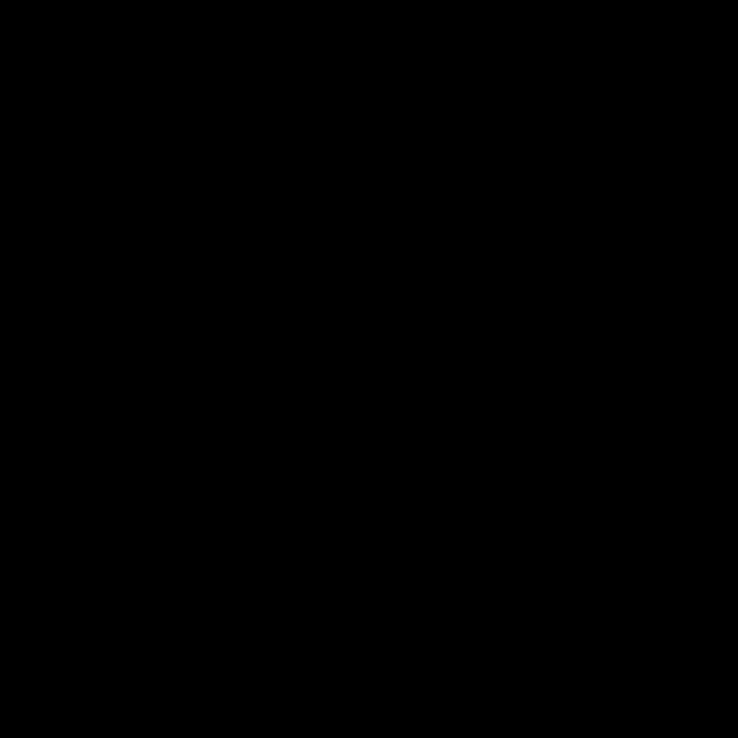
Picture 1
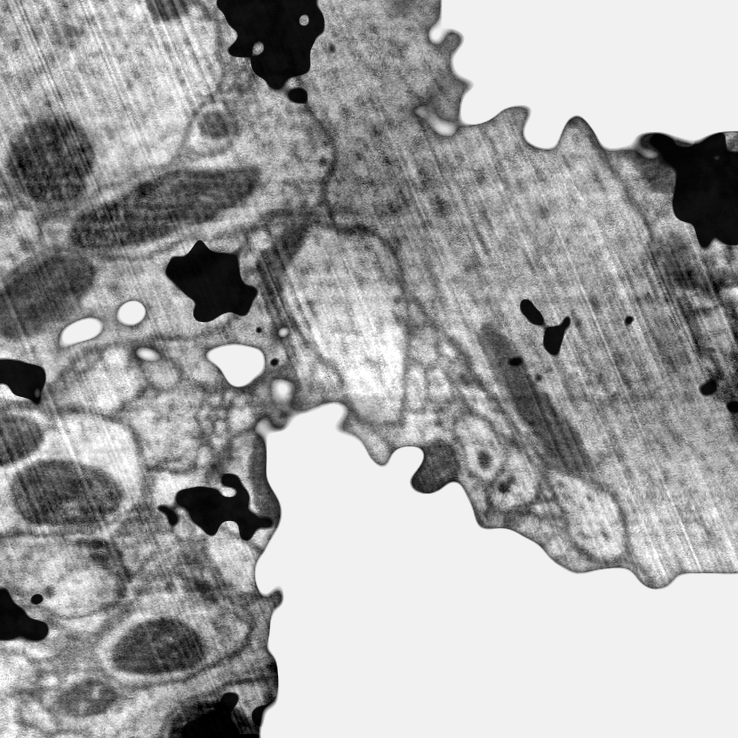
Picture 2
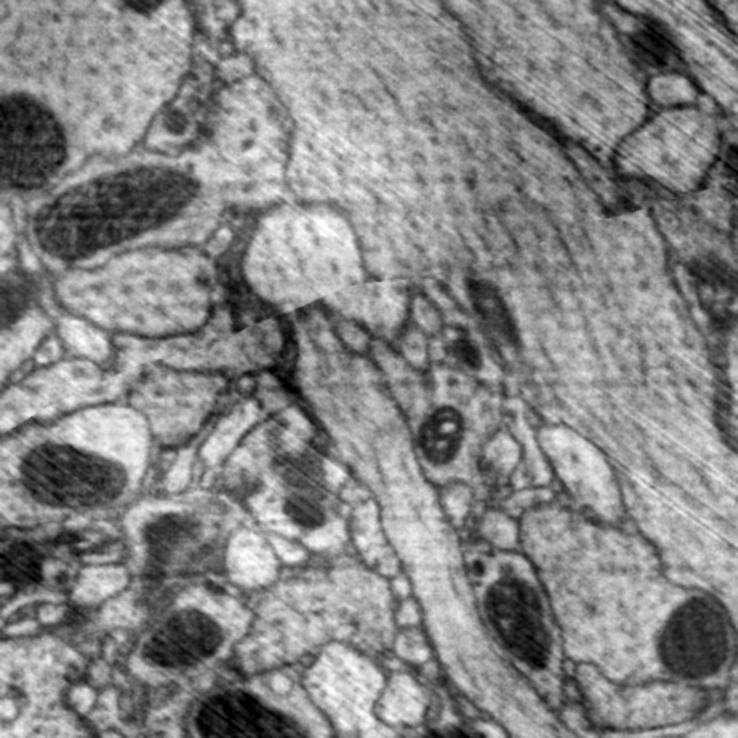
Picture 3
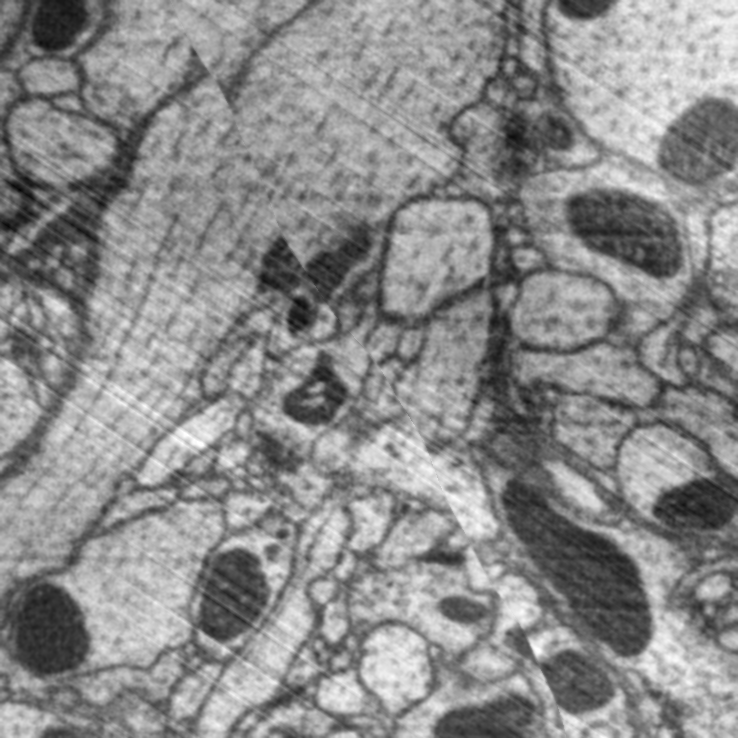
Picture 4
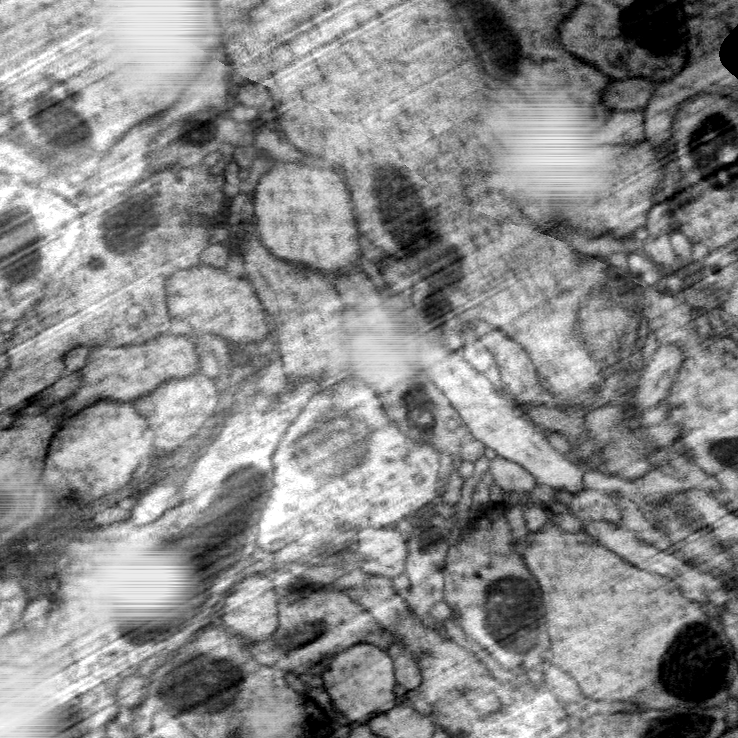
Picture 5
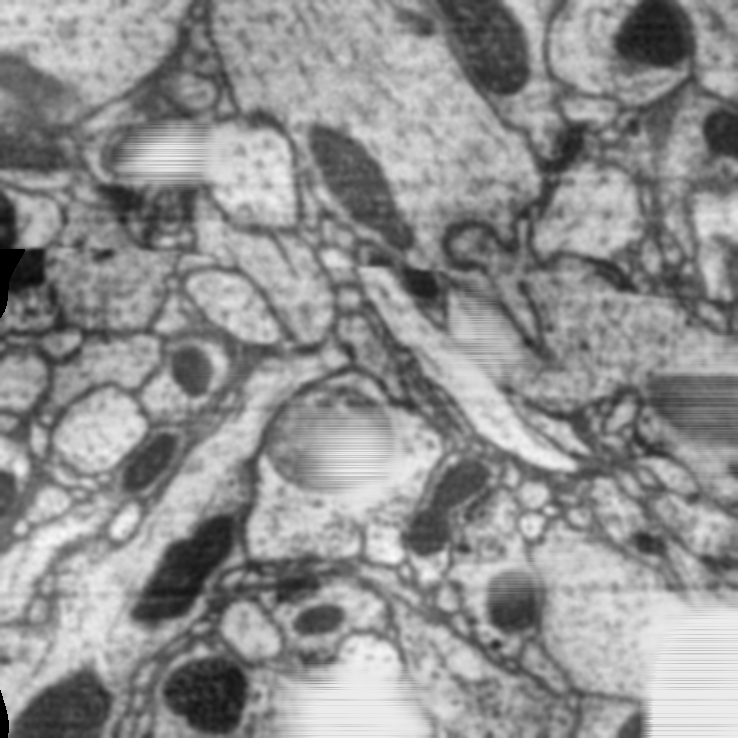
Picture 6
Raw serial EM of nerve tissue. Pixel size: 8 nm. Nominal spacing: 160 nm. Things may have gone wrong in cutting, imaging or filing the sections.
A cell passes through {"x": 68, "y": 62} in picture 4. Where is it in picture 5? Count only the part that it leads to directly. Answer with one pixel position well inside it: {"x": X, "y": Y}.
{"x": 634, "y": 94}

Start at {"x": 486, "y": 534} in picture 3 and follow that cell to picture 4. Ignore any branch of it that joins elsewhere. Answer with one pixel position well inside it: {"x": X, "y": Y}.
{"x": 242, "y": 510}

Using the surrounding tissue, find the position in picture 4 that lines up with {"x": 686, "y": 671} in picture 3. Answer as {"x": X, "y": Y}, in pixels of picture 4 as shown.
{"x": 61, "y": 658}

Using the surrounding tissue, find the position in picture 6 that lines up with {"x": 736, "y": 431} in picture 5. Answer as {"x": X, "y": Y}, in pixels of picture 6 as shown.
{"x": 735, "y": 424}

